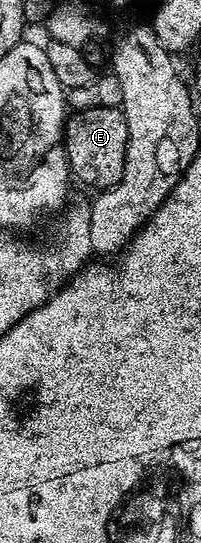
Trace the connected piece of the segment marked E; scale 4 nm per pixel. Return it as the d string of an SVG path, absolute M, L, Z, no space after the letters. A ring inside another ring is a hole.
M121 107L75 111L64 124L64 147L77 183L79 180L82 184L91 184L94 190L116 186L124 174L124 158L128 150L128 122Z

